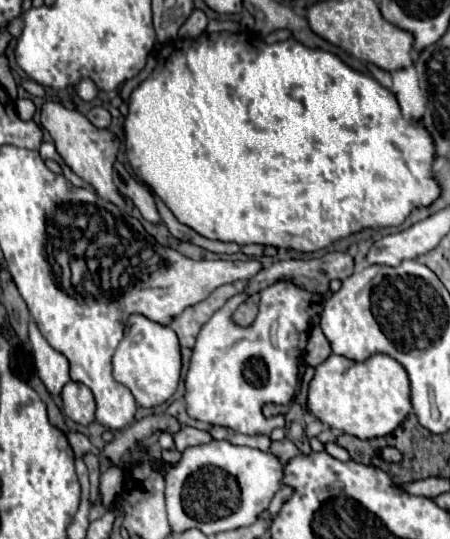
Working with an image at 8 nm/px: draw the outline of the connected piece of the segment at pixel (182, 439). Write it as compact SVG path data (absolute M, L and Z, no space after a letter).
M181 426L181 430L177 434L173 434L175 438L175 448L179 452L183 452L185 448L189 446L199 446L199 444L207 444L211 442L211 434L209 432L203 432L203 430L197 430L197 428L191 428L191 426Z

